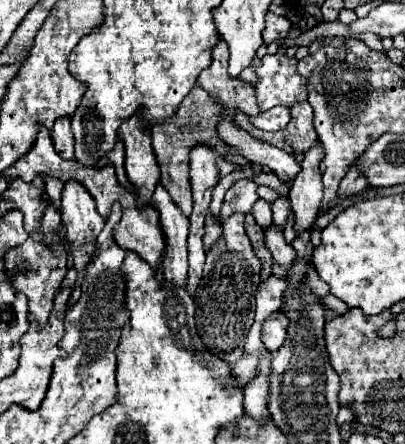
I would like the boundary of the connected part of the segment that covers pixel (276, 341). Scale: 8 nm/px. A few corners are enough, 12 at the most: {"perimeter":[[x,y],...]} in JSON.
{"perimeter":[[274,313],[262,327],[264,345],[274,353],[284,345],[288,317]]}

